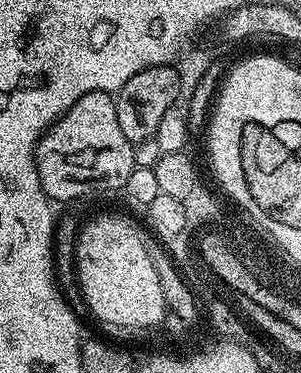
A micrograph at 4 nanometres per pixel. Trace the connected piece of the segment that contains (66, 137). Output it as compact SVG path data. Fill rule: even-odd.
M87 92L57 122L53 123L37 141L37 171L43 184L43 192L54 203L69 202L72 198L85 198L88 194L97 194L100 190L120 191L127 184L134 168L134 143L123 136L119 129L117 104L113 94Z

